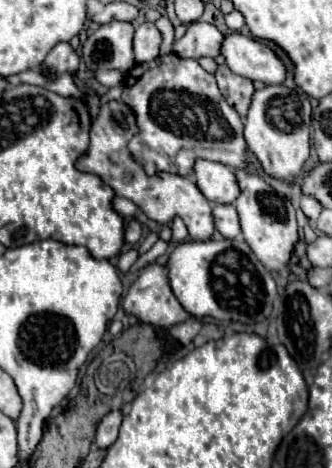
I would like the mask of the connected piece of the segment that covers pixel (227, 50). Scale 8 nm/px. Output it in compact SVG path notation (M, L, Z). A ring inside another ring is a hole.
M231 32L221 42L221 56L225 64L239 76L259 80L263 84L281 84L285 80L285 66L275 52L239 32Z

